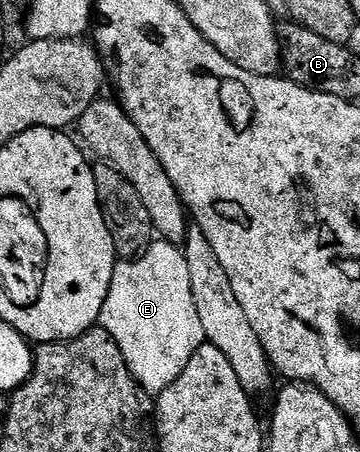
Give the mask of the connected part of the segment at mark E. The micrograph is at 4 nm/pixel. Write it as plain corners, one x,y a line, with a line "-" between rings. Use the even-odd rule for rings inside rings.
157,239
140,257
118,260
113,268
111,287
103,303
99,325
109,332
111,339
115,339
119,351
123,351
123,359
131,375
141,384
141,388
150,395
167,391
167,387
183,375
183,367
187,367
191,355
206,344
203,323
199,319
199,311
195,311
195,295
191,295
191,275
187,272
184,252
174,242

